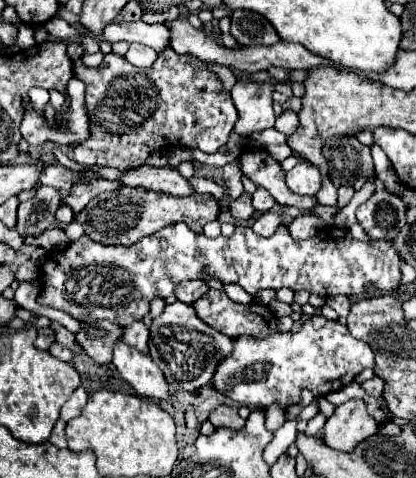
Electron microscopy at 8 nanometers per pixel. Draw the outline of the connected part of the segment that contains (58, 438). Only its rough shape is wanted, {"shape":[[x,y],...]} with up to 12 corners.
{"shape":[[64,419],[54,425],[48,439],[56,447],[66,447]]}

